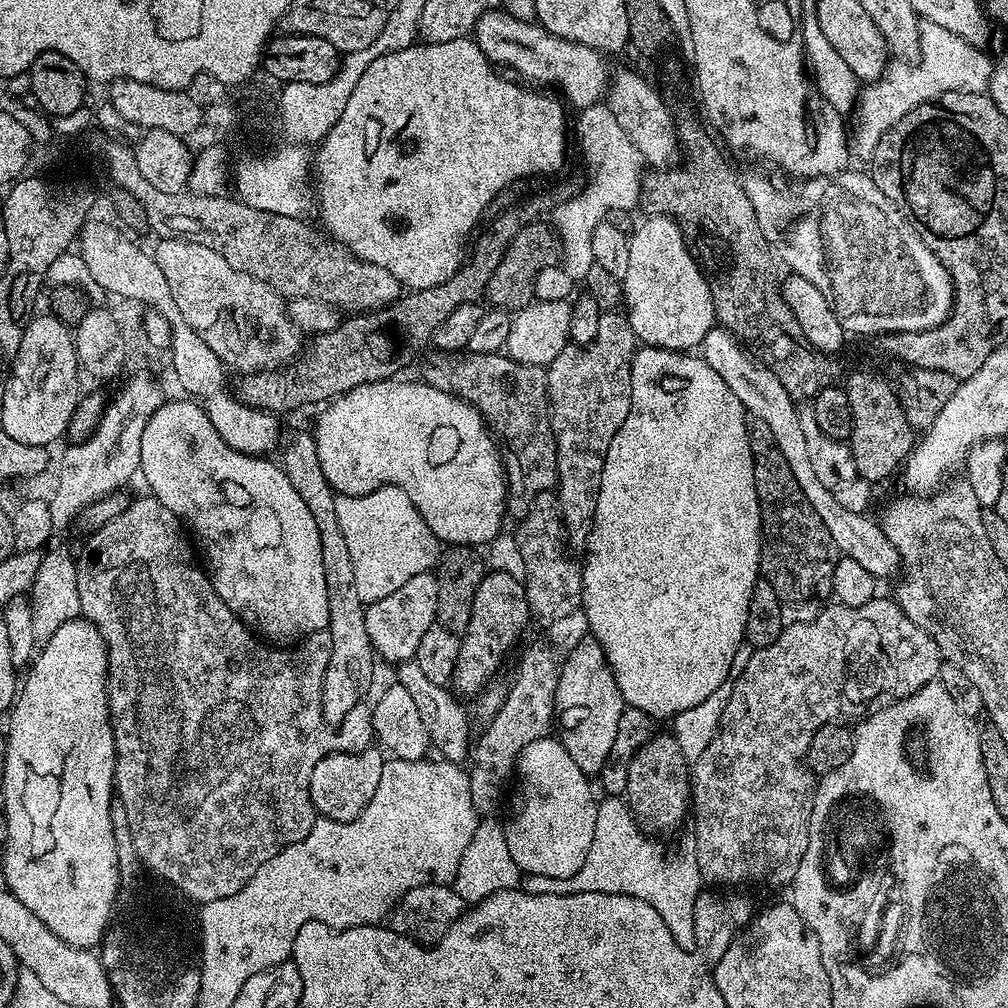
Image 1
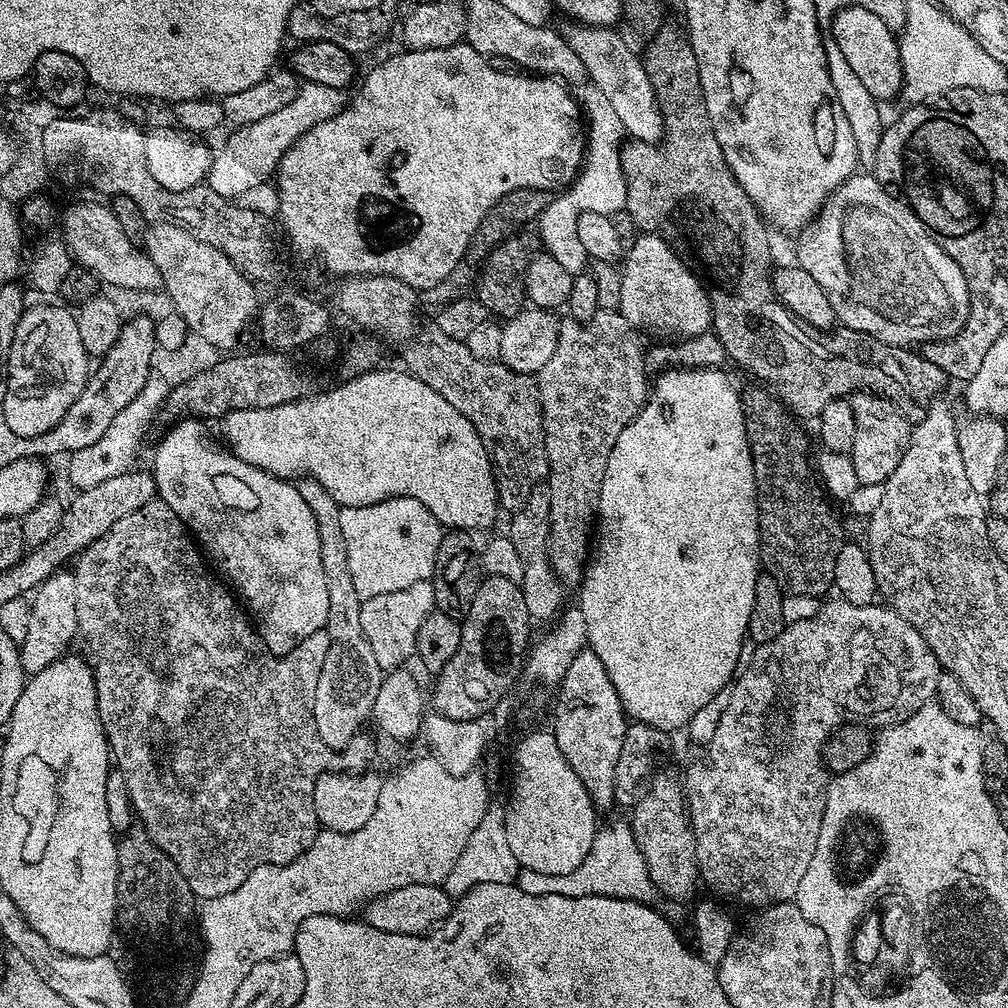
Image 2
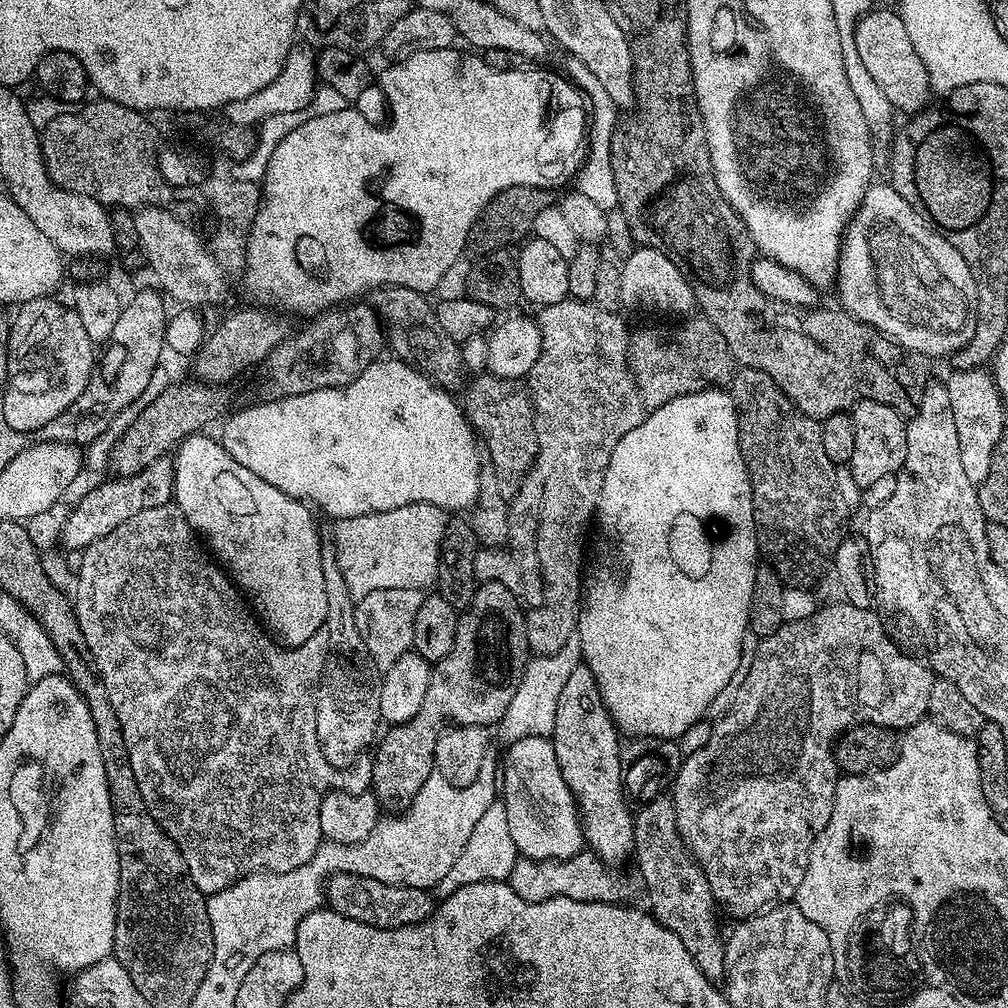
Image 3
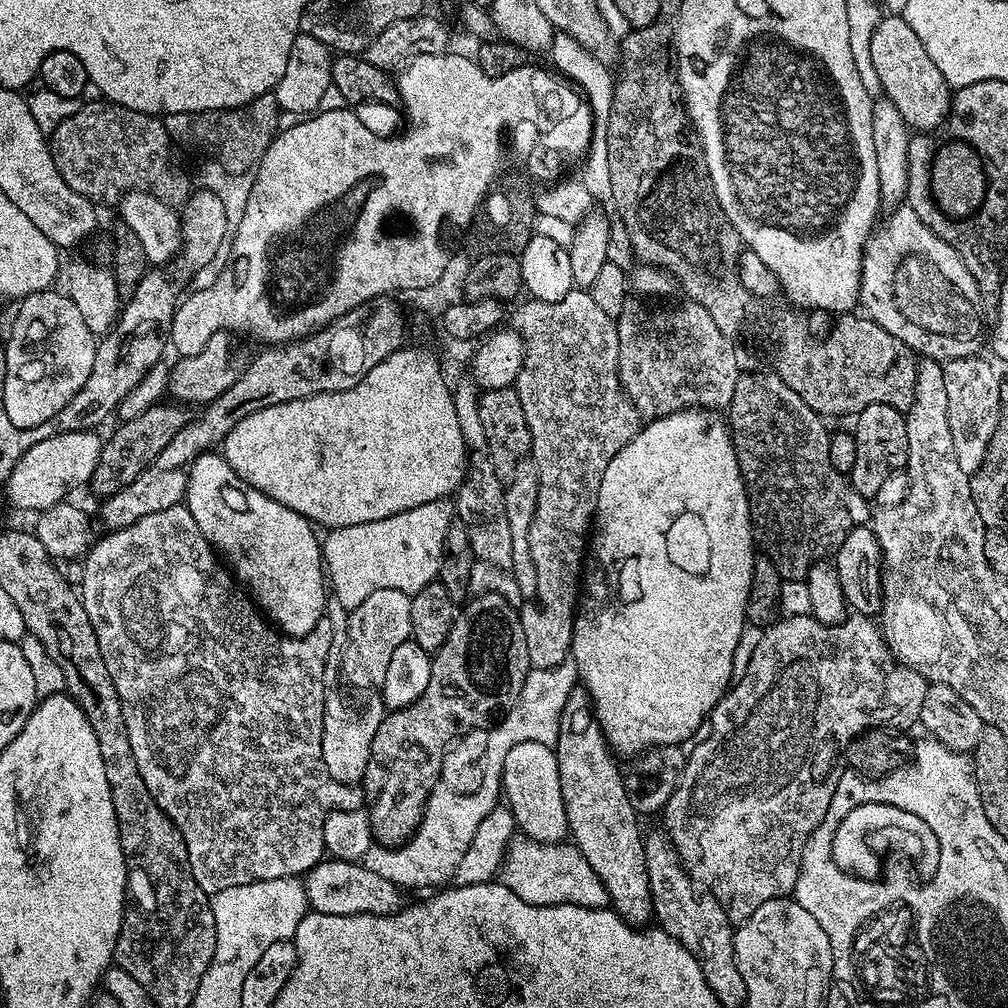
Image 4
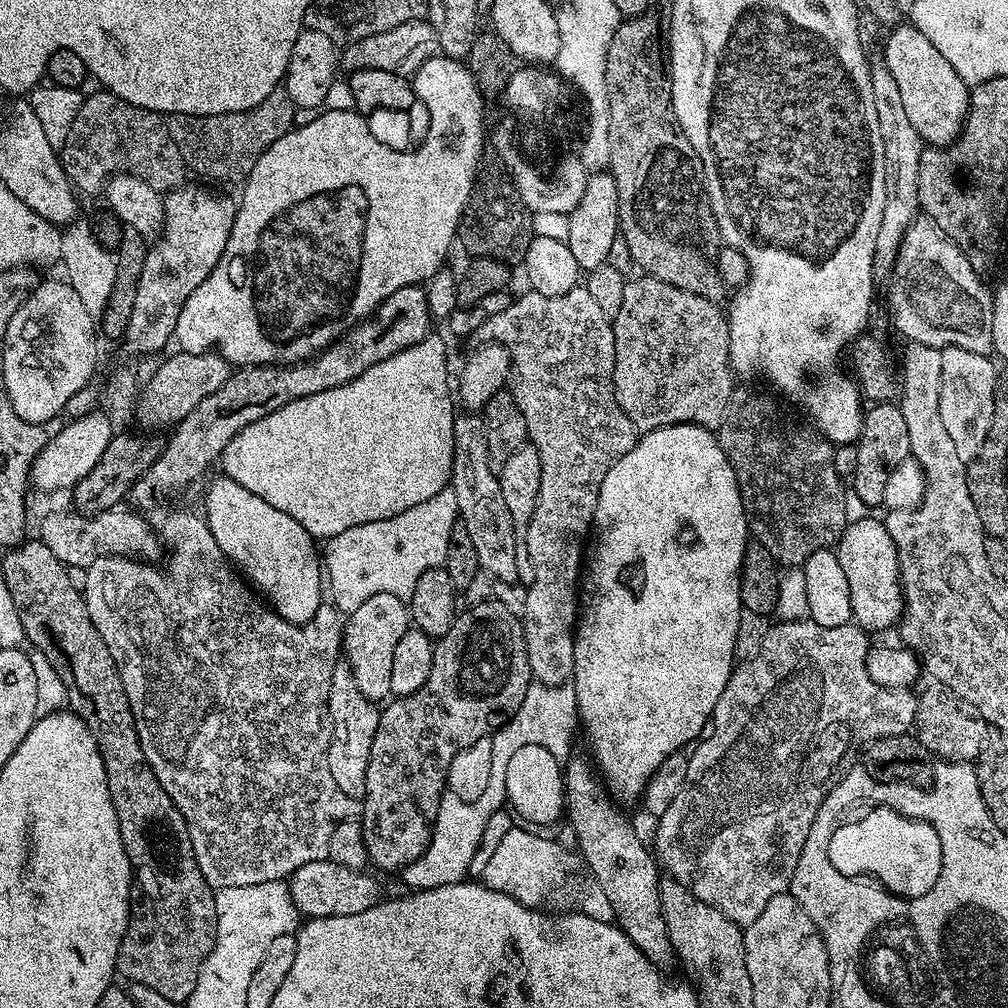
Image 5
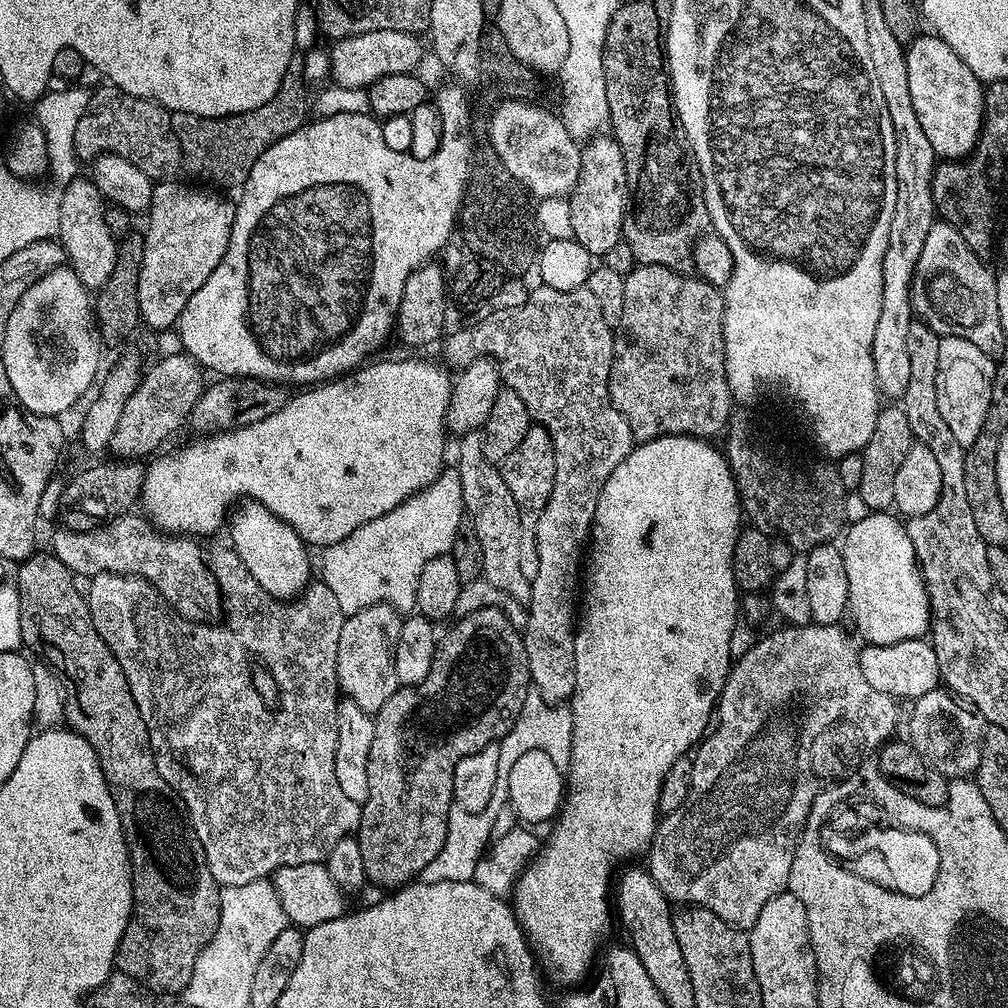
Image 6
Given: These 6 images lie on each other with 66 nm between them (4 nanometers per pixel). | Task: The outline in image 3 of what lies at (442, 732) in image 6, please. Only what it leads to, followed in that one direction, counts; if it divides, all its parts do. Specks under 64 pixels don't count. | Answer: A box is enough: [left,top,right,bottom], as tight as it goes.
[371,581,530,805]

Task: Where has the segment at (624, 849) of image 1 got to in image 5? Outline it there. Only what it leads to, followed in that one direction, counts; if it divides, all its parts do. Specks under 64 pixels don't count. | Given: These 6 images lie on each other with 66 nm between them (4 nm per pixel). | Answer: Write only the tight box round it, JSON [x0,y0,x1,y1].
[482,826,612,921]

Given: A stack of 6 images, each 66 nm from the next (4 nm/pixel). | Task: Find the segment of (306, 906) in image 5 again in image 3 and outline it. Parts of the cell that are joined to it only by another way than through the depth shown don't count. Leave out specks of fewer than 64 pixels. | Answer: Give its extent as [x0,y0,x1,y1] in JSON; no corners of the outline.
[326,872,434,928]

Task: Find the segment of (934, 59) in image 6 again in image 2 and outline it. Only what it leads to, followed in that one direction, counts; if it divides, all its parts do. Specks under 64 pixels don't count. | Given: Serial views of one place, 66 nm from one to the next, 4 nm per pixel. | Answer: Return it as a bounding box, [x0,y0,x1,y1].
[831,6,904,101]

